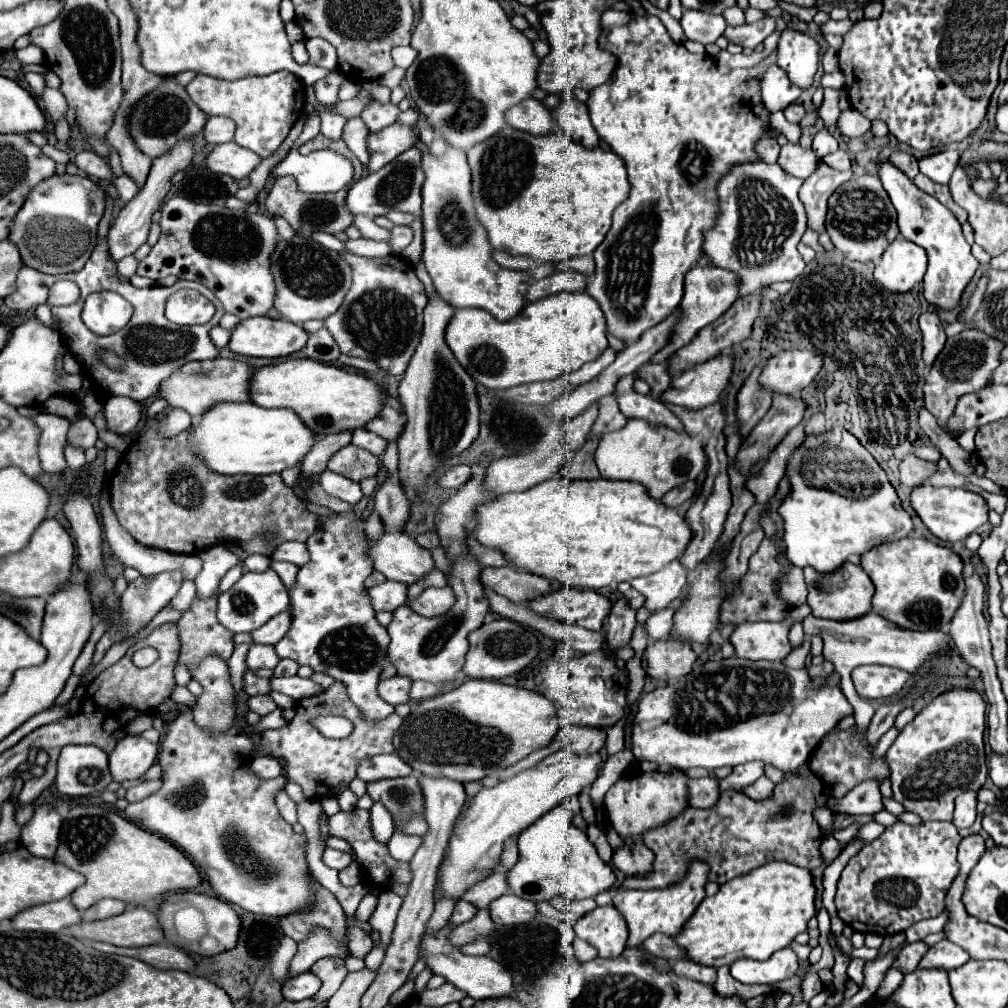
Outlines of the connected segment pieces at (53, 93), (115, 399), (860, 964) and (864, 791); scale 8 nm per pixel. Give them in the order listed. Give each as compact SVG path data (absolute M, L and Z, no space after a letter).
M45 88L43 94L41 94L43 102L45 102L45 108L49 112L49 116L57 122L65 112L67 112L67 104L65 104L65 96L61 96L59 90L55 88Z
M111 396L105 402L105 416L115 434L131 434L141 420L141 404L127 396Z
M854 958L851 960L847 969L848 978L853 980L859 987L862 986L864 980L863 969L866 961L860 958Z
M865 780L863 784L857 784L851 792L847 792L845 798L827 798L827 806L829 810L841 810L845 814L875 814L883 810L879 784Z

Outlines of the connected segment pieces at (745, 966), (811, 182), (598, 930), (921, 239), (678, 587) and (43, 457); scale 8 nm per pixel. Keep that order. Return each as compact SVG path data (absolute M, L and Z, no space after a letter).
M787 946L781 952L773 952L773 956L761 964L757 964L757 960L737 960L737 964L731 966L731 976L743 984L775 984L793 978L797 964L797 954Z
M819 160L817 170L803 182L799 190L799 198L807 210L809 226L815 232L821 232L825 228L825 214L827 214L827 198L849 178L853 172L837 172L831 170L823 160Z
M613 904L597 906L577 920L575 936L597 948L601 958L619 956L627 942L627 924Z
M889 160L879 162L877 172L883 182L885 192L889 194L889 198L899 214L897 224L899 224L901 234L909 242L915 242L927 250L929 268L927 268L925 280L923 280L925 300L929 300L937 308L947 308L947 310L955 308L959 304L959 298L961 298L965 286L969 284L969 280L973 278L973 274L979 266L979 262L971 254L971 246L965 242L965 238L961 234L961 224L957 222L957 218L953 216L953 212L949 208L945 208L931 194L919 190L913 184L913 180L909 180L899 168L893 168L893 164Z
M675 558L663 570L633 580L631 586L639 594L645 596L645 608L663 610L675 598L681 596L685 584L687 584L687 576L689 576L689 570L679 562L679 558Z
M41 412L37 416L31 416L31 420L35 422L35 426L41 432L39 438L38 456L45 472L63 472L67 468L65 464L65 442L67 442L67 430L69 430L69 420L63 416L55 416L55 414L47 414Z

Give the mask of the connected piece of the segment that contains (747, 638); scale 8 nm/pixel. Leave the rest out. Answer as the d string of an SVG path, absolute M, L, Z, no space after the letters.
M797 606L791 610L791 622L743 622L731 634L731 644L739 658L747 660L781 660L791 652L789 628L793 622L803 620L809 614L809 606Z

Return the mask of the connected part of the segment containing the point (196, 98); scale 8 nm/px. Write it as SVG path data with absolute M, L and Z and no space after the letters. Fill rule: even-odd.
M279 70L267 76L247 76L241 80L219 80L213 76L197 74L187 84L187 94L207 116L225 116L237 124L235 142L245 146L259 156L271 156L281 142L287 138L289 130L299 118L305 104L305 84L291 72ZM221 112L221 114L209 114Z

